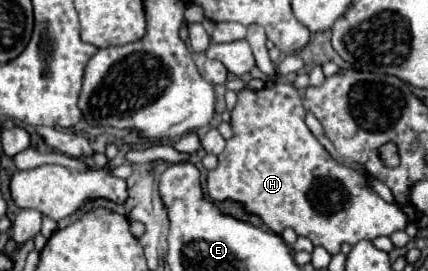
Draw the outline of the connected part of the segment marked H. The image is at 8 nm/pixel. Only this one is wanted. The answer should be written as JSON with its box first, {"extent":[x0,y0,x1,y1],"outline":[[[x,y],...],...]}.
{"extent":[207,82,407,254],"outline":[[[277,82],[275,86],[263,88],[259,92],[251,90],[251,94],[247,88],[239,90],[229,124],[233,128],[233,136],[219,154],[217,168],[207,172],[207,194],[211,200],[239,202],[247,214],[257,214],[275,234],[281,234],[285,228],[293,228],[295,234],[309,238],[315,246],[323,246],[329,254],[337,254],[343,242],[353,246],[359,240],[389,236],[391,232],[403,230],[407,226],[407,216],[399,206],[381,200],[381,196],[369,188],[367,180],[359,172],[337,164],[315,140],[305,124],[301,92],[293,84]]]}

